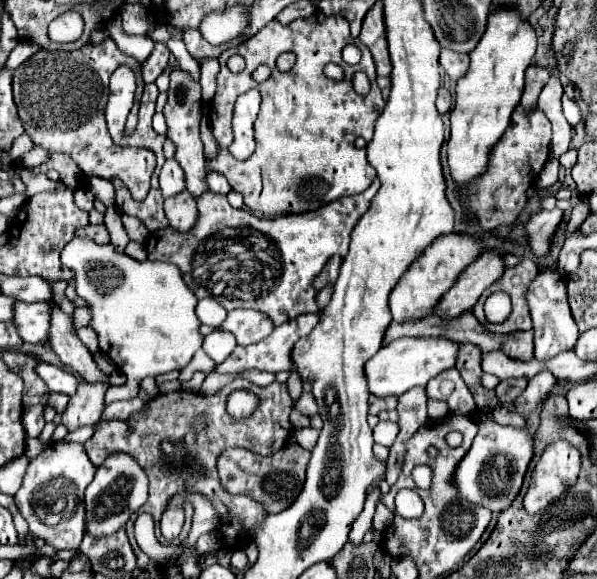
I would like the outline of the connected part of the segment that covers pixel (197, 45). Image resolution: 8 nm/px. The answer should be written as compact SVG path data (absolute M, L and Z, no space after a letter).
M187 29L183 31L183 41L187 45L187 51L197 59L205 59L205 57L219 57L227 47L231 47L231 43L223 43L223 47L211 47L201 35L199 29Z

